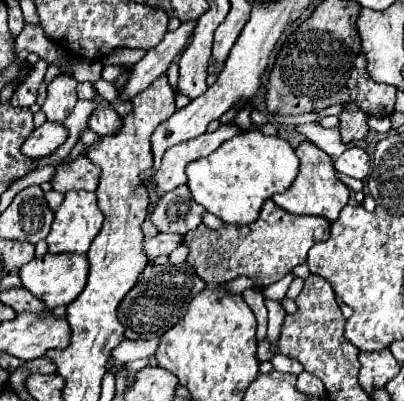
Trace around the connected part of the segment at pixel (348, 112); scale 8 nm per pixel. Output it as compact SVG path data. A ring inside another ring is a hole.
M348 102L344 104L342 114L338 116L340 120L340 132L342 132L342 142L350 144L354 140L364 140L368 134L368 114L358 108L358 104Z

